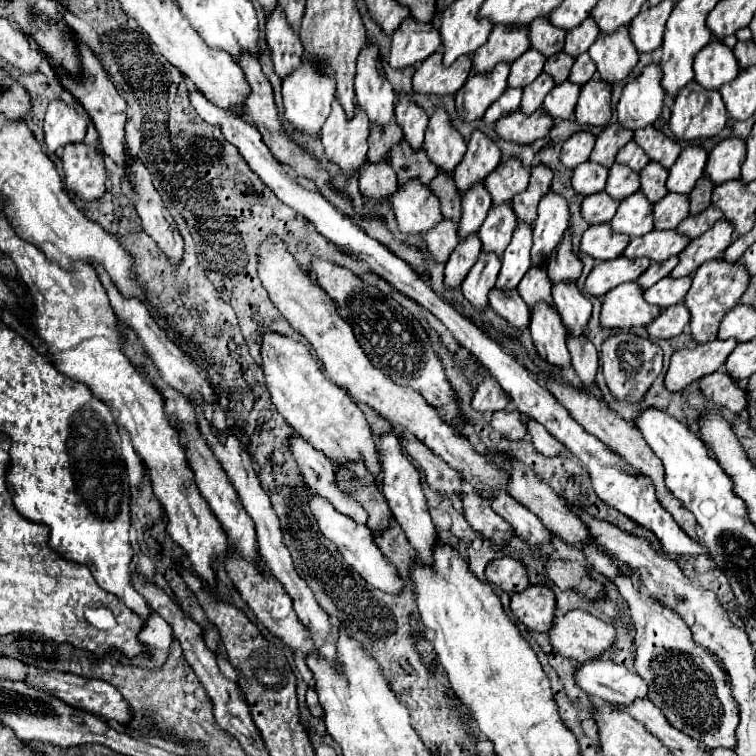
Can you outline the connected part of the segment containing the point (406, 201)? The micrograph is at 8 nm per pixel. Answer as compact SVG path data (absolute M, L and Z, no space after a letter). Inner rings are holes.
M406 181L406 185L398 185L390 201L398 219L398 227L406 235L424 235L426 229L442 221L440 201L434 197L428 185L422 185L422 181Z

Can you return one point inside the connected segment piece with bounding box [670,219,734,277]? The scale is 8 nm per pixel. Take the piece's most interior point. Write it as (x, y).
(711, 245)

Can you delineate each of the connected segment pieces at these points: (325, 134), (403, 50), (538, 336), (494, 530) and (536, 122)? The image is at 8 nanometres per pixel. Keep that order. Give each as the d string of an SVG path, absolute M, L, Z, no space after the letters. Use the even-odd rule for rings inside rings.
M334 97L332 113L330 113L330 117L326 119L326 123L324 123L324 127L322 127L322 143L324 143L324 149L326 149L326 157L330 157L332 161L336 161L336 163L342 167L344 173L352 175L354 171L360 169L360 165L362 165L364 159L366 159L366 153L368 153L368 131L370 131L370 121L366 121L366 113L362 113L362 109L358 109L358 105L356 105L354 117L348 119L346 113L344 113L344 109L342 109L342 105L338 105L338 99Z
M406 17L402 25L392 33L390 65L402 69L408 65L422 63L440 47L440 33L432 23L422 23L414 21L414 17Z
M536 305L530 311L530 331L534 345L542 359L554 363L558 367L570 365L570 353L566 349L566 327L558 317L558 309L554 305Z
M470 491L470 493L462 493L460 501L464 507L464 517L474 531L482 533L484 537L492 539L498 545L514 537L514 529L510 527L510 523L506 523L492 511L490 501L486 497L480 497L478 493Z
M516 109L514 113L502 117L496 123L496 133L498 133L498 137L502 137L506 141L516 141L516 143L528 145L528 143L548 135L552 125L554 125L554 119L544 109L538 109L532 115L526 115L520 109Z

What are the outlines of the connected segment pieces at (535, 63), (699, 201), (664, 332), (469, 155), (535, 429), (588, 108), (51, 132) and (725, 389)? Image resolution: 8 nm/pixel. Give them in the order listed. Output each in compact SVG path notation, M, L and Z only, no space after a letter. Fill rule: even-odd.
M528 49L526 53L522 53L522 57L518 57L518 61L514 61L512 69L510 69L510 77L508 77L508 85L510 87L526 87L530 85L544 69L544 57L542 53Z
M700 177L700 181L694 185L690 193L690 213L698 215L698 211L704 211L706 205L710 205L710 195L712 195L714 183L710 183L708 177Z
M678 303L674 307L664 309L662 315L648 325L648 335L650 339L672 339L684 331L688 321L690 311L686 309L686 305Z
M478 129L472 131L468 139L468 149L462 161L458 163L458 169L454 171L454 181L460 193L468 191L478 181L484 181L490 175L490 171L496 169L500 159L502 159L502 153L498 145L482 131Z
M528 419L528 433L532 437L532 443L534 447L542 453L542 455L548 455L548 457L556 457L558 453L564 451L564 445L554 437L550 435L538 421L534 419Z
M590 79L590 83L582 85L576 105L576 121L606 127L610 123L610 91L612 85L604 83L602 79Z
M56 99L48 105L44 117L44 143L50 153L60 151L66 143L84 141L88 119L76 111L76 107L66 105L62 99Z
M724 369L702 377L700 389L708 399L716 399L716 407L730 409L732 413L740 413L748 403L746 389L724 373Z

